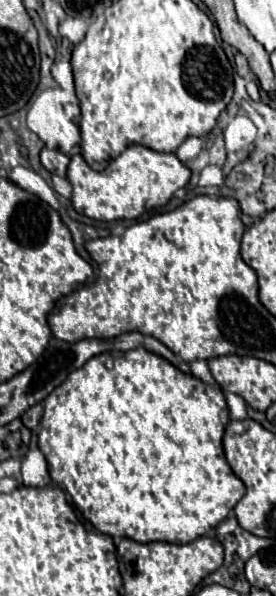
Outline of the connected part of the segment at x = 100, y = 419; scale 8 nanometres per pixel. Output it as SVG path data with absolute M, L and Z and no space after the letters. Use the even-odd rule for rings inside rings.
M136 347L132 351L106 351L96 357L92 357L84 367L72 371L66 381L56 387L46 399L44 399L44 415L40 421L40 433L38 433L38 447L44 453L50 469L52 483L62 487L70 497L74 507L82 513L86 521L90 521L100 533L108 537L126 537L136 543L152 543L152 541L166 541L166 543L190 543L196 537L208 535L222 519L226 519L228 511L242 499L244 495L244 483L232 473L224 451L222 451L222 435L224 427L228 423L228 405L218 387L202 383L198 377L186 375L180 369L176 369L170 361L164 357L158 357L144 347Z

